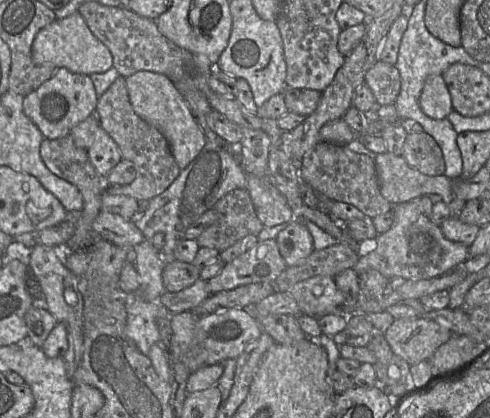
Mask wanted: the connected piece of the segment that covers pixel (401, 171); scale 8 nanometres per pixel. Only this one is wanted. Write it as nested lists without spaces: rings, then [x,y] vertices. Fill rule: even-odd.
[[[388,152],[377,154],[374,163],[380,192],[392,205],[408,202],[422,196],[437,194],[441,196],[442,201],[449,208],[451,216],[458,217],[462,212],[466,202],[459,200],[454,195],[452,191],[452,179],[447,176],[427,176],[422,174],[411,167],[401,155],[396,156]]]

